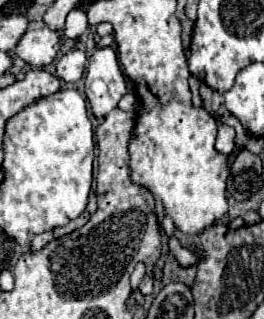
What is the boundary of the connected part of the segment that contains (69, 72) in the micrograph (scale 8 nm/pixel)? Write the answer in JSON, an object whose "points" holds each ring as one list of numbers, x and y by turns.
{"points":[[71,50,57,62,57,76,65,82,77,82,87,68,87,56,83,50]]}

